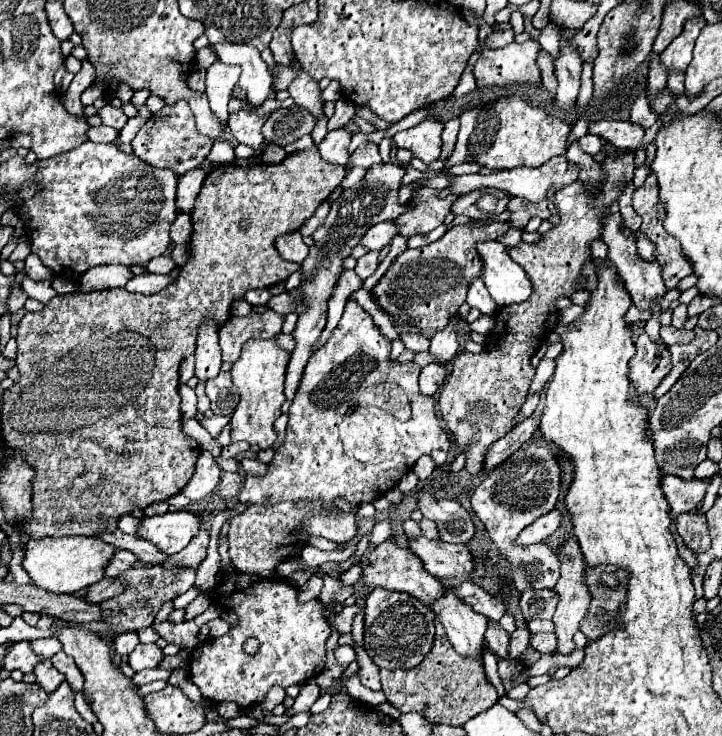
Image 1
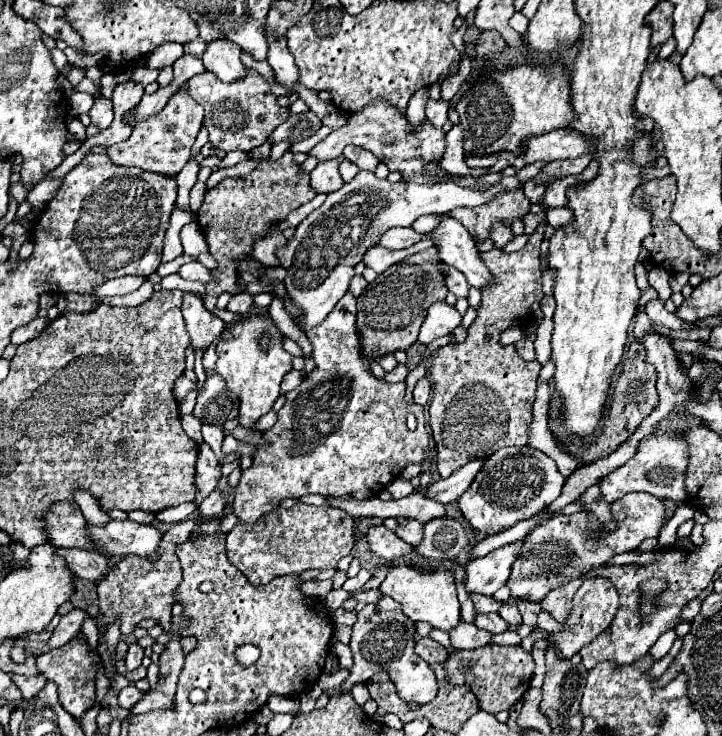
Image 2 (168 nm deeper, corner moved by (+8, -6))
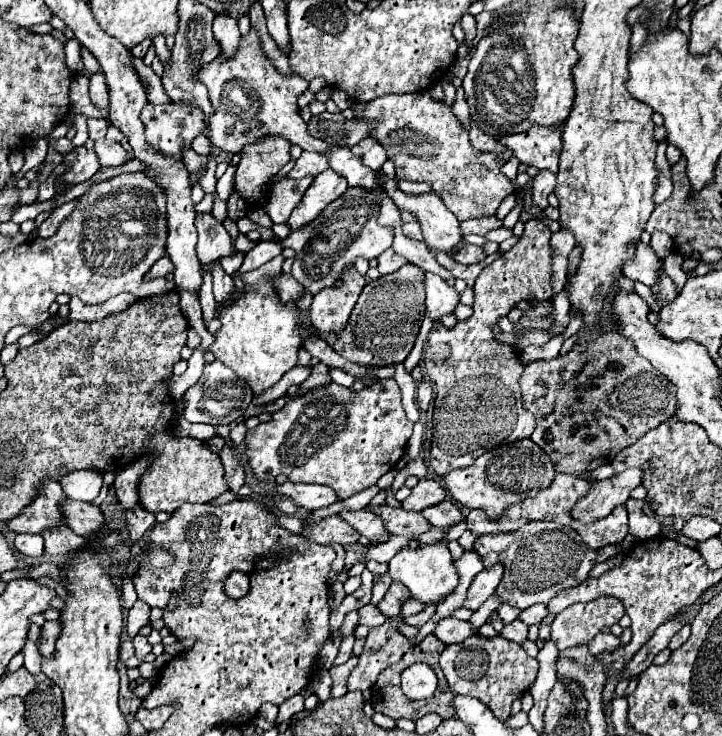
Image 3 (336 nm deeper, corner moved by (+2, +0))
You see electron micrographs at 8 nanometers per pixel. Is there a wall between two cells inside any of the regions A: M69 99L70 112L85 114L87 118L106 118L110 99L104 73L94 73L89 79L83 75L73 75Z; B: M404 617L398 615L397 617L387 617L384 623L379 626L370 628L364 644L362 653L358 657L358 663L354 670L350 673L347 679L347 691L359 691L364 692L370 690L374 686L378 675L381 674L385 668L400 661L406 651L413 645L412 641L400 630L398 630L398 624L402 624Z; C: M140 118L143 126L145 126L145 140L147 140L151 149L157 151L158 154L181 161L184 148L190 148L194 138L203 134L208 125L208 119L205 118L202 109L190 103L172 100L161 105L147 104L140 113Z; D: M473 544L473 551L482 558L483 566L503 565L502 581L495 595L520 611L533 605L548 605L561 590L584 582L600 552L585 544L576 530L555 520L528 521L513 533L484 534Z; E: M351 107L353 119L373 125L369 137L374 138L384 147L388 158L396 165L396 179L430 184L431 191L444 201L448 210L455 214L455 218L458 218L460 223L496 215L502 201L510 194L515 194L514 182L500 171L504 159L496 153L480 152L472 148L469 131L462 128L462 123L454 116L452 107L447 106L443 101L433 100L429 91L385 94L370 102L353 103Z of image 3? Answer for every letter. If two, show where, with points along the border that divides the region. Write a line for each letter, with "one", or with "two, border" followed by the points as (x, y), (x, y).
A: two, border (89, 79), (88, 97), (100, 110), (106, 113)
B: one
C: one
D: one
E: one

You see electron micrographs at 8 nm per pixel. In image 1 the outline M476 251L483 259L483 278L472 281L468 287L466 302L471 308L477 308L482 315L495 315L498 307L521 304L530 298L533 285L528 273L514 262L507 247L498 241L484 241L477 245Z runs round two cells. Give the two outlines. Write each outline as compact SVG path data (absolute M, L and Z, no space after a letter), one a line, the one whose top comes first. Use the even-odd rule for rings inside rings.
M484 241L477 245L476 251L483 259L481 280L498 307L521 304L530 298L532 281L520 264L512 260L503 243Z
M481 279L471 282L470 287L468 287L466 302L471 308L480 310L479 312L482 315L495 315L498 309L496 302L492 299L492 295L488 293L486 285Z

